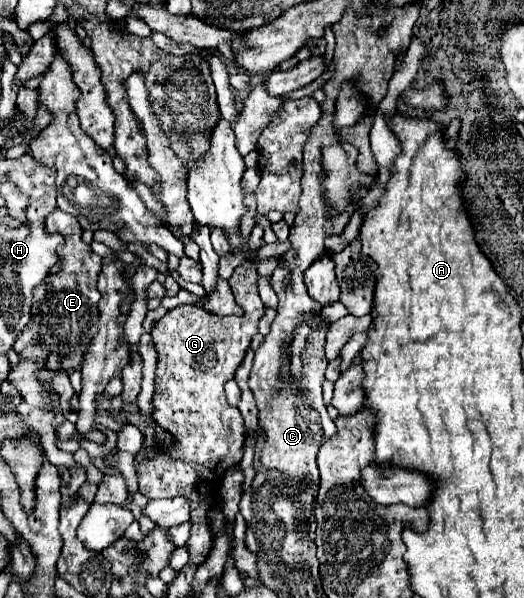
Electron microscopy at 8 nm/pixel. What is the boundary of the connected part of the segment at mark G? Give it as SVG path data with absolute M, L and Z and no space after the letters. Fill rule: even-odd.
M241 262L233 276L229 278L231 290L235 294L237 304L243 308L241 316L215 316L209 314L207 310L203 310L201 306L177 306L173 310L169 310L151 330L153 342L155 342L155 350L159 354L157 360L157 378L155 378L155 396L153 396L153 418L155 422L167 430L173 438L175 438L175 446L171 450L161 450L159 456L155 456L153 460L141 462L137 466L137 476L139 476L139 490L149 496L151 500L155 498L171 498L171 496L185 496L191 500L191 536L187 540L189 546L189 562L193 564L201 564L209 550L211 550L211 532L209 532L209 524L207 524L207 510L211 508L203 498L199 498L197 494L197 484L203 482L211 482L211 484L219 484L223 472L231 466L237 466L241 462L243 456L243 442L245 442L245 424L243 424L243 416L239 412L239 408L233 408L227 404L225 400L225 390L223 384L227 380L233 378L237 366L241 364L251 338L257 334L257 324L265 312L265 304L259 296L257 290L257 272L253 262Z

